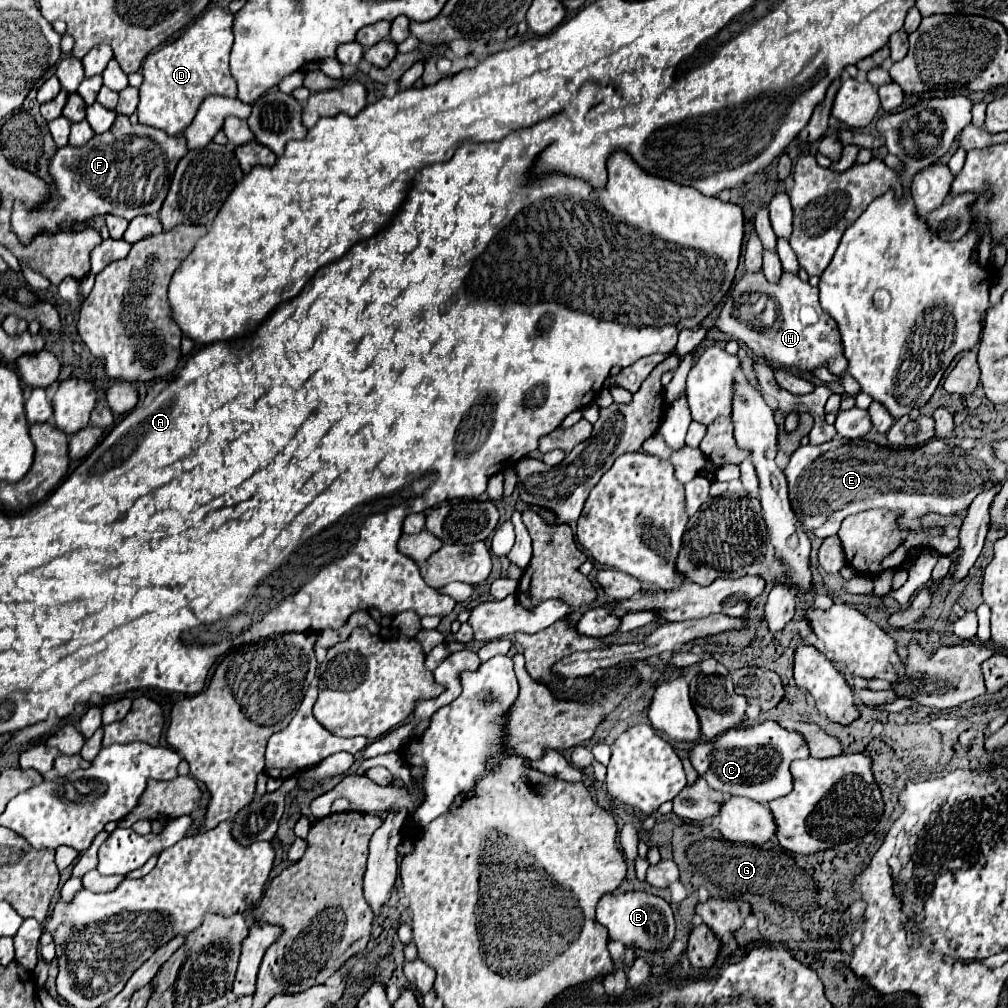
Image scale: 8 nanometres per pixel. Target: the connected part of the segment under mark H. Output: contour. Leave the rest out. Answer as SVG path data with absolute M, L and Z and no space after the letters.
M746 273L728 293L716 327L746 343L758 357L774 361L796 373L812 373L826 367L830 373L844 373L842 339L838 325L818 303L818 287L784 273L778 283L768 283L762 273Z

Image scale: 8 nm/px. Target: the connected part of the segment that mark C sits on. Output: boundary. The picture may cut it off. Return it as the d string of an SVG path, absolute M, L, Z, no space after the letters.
M764 721L754 727L742 727L742 729L730 729L724 735L718 735L714 743L696 743L690 751L690 761L692 767L698 771L700 777L708 781L708 785L720 793L728 795L738 795L738 797L748 797L754 799L756 803L770 803L778 797L784 797L792 791L792 775L790 775L790 763L794 759L808 759L810 749L806 747L806 739L798 735L798 731L788 731L776 721Z

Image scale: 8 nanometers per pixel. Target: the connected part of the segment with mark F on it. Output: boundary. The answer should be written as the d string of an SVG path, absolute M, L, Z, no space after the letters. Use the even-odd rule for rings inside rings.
M118 115L106 133L94 135L84 147L66 145L56 151L50 163L50 175L56 181L52 199L38 211L26 211L26 205L16 203L12 213L12 231L22 243L28 243L38 231L54 233L60 227L72 227L74 221L86 221L102 213L120 215L128 221L138 215L156 215L170 189L176 163L184 155L184 135L170 137L160 129L132 125L126 115ZM136 137L148 139L148 159L144 159L144 155L136 157L130 153L130 143Z

